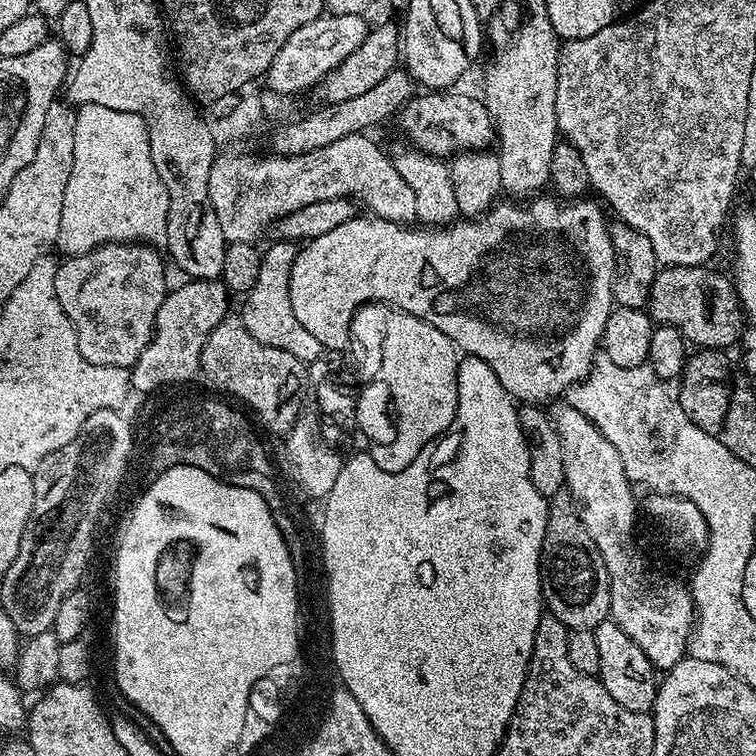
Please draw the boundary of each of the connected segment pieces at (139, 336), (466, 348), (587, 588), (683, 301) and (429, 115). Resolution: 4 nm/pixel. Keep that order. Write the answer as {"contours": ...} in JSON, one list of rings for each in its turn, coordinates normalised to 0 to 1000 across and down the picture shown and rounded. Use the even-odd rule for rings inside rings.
{"contours":[[[[165,320],[161,323],[136,323],[106,339],[90,339],[75,353],[71,368],[71,384],[77,388],[77,399],[101,438],[103,463],[114,479],[130,484],[156,484],[173,488],[183,479],[188,463],[206,435],[209,405],[214,405],[217,393],[225,385],[225,374],[217,366],[218,340],[210,339],[208,329],[198,323]]],[[[714,257],[697,267],[672,267],[677,270],[657,267],[634,288],[608,288],[591,299],[577,299],[570,304],[561,299],[522,296],[503,286],[472,283],[454,299],[446,299],[442,304],[426,310],[426,315],[406,319],[393,332],[384,362],[384,399],[389,405],[389,421],[394,421],[394,426],[399,426],[399,431],[405,431],[405,437],[410,437],[415,447],[421,447],[425,462],[455,463],[462,459],[464,422],[480,402],[492,398],[501,398],[512,405],[525,402],[524,407],[530,414],[540,414],[548,421],[563,425],[569,431],[578,433],[599,451],[610,467],[638,474],[643,484],[653,489],[659,505],[664,505],[664,511],[677,522],[679,529],[693,537],[724,536],[745,525],[751,515],[778,499],[799,447],[802,426],[812,406],[810,376],[815,370],[817,340],[810,324],[807,291],[799,287],[800,276],[787,263],[783,263],[784,266],[778,263],[745,265],[730,257]]],[[[749,648],[733,653],[725,661],[725,690],[717,728],[714,784],[720,788],[718,803],[724,813],[738,817],[738,823],[754,833],[786,833],[806,819],[810,798],[804,755],[786,712],[780,712],[780,706],[775,706],[775,696],[770,696],[767,673]]],[[[927,352],[925,354],[896,354],[874,353],[868,361],[862,382],[857,390],[854,411],[869,430],[885,429],[897,434],[911,456],[922,462],[946,460],[948,463],[967,462],[967,455],[980,448],[987,433],[984,410],[979,406],[979,396],[974,388],[974,377],[967,369],[963,370],[952,360],[946,360],[942,352]]],[[[566,119],[552,124],[530,140],[529,169],[540,179],[538,189],[557,201],[597,209],[610,201],[638,201],[652,194],[656,163],[639,131],[618,127],[608,119]],[[562,126],[562,127],[560,127]]]]}

